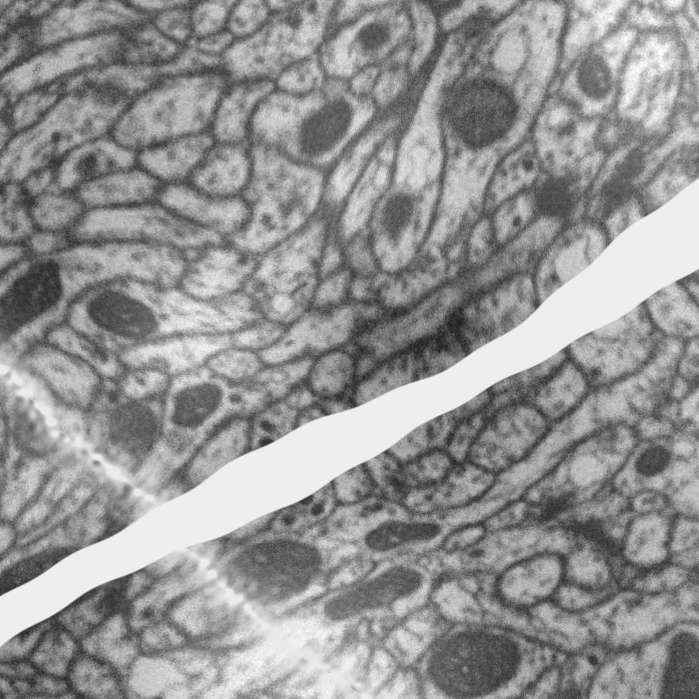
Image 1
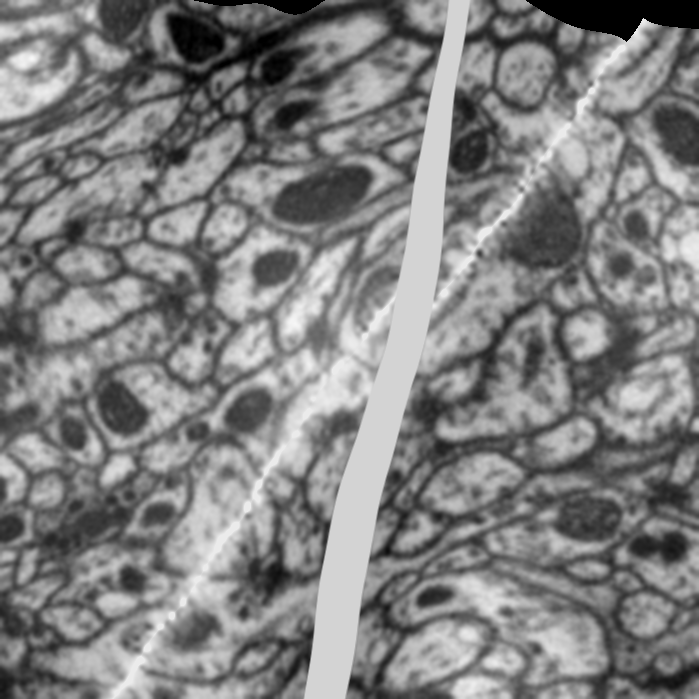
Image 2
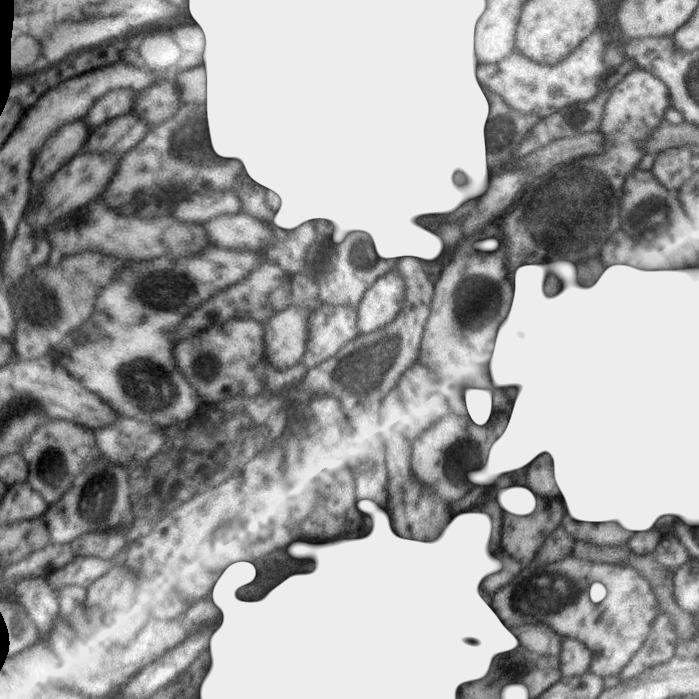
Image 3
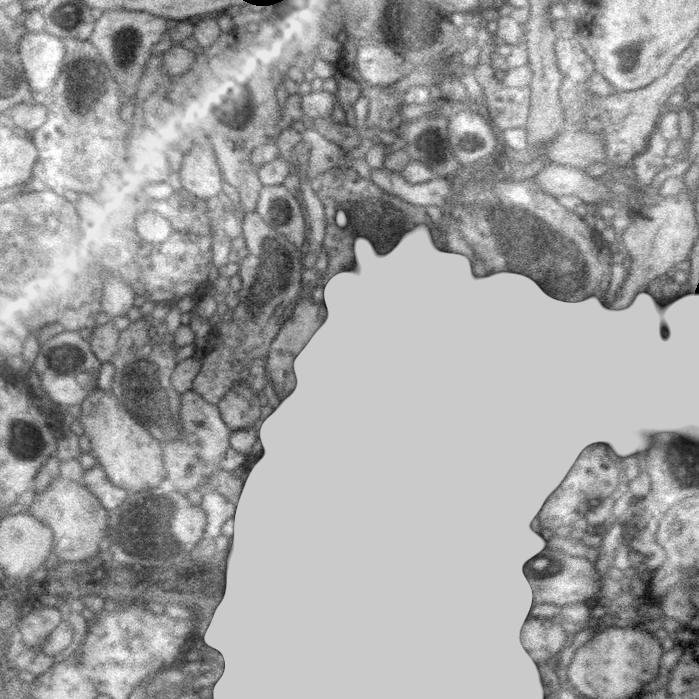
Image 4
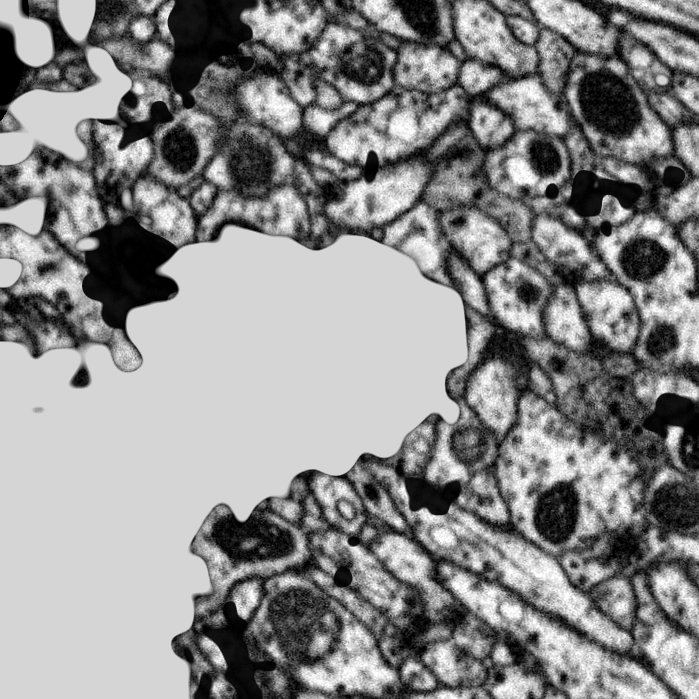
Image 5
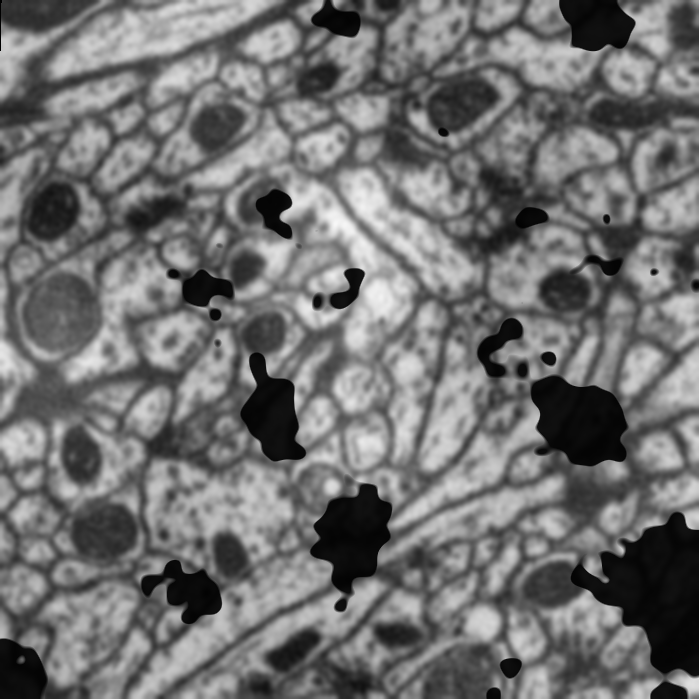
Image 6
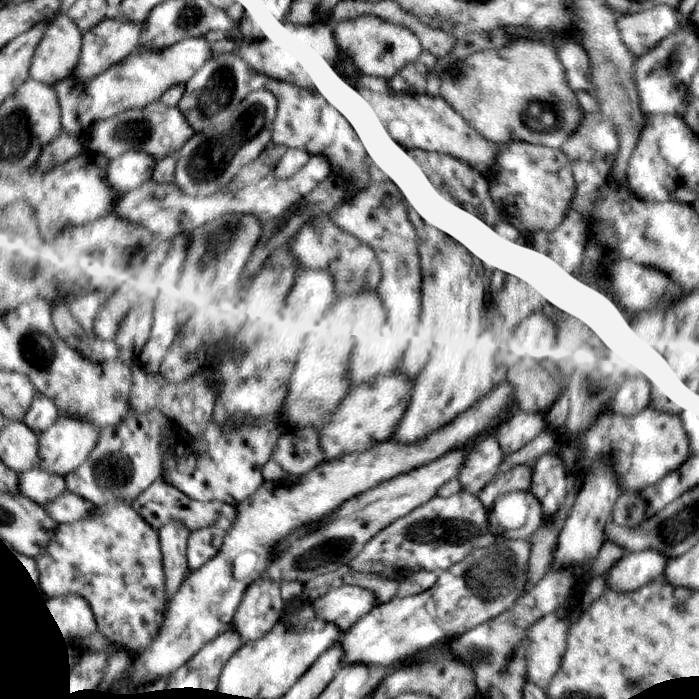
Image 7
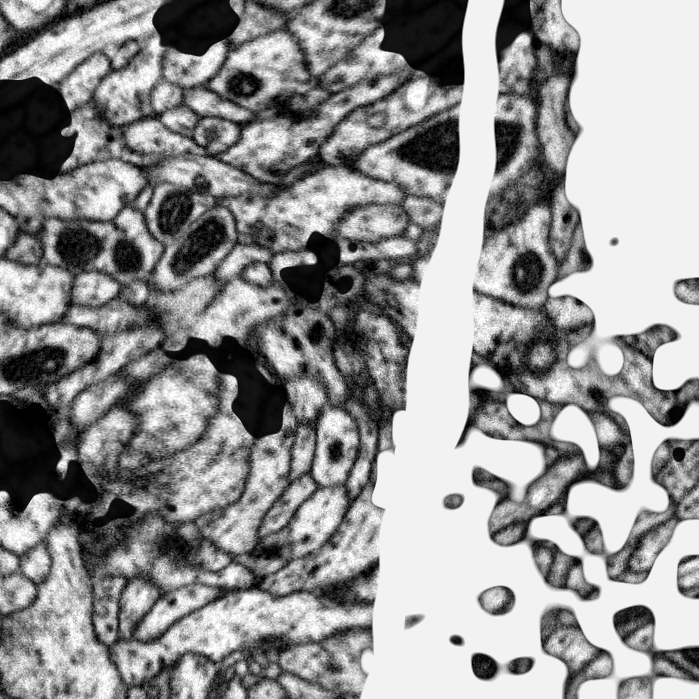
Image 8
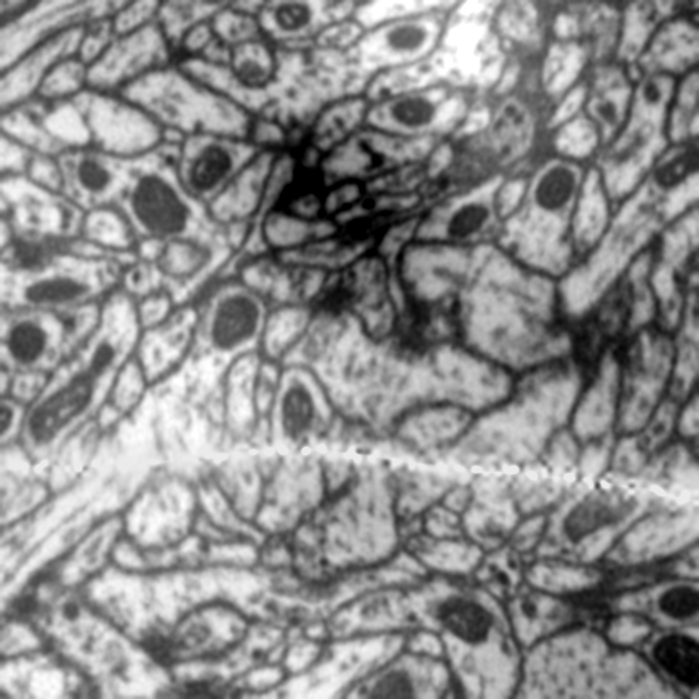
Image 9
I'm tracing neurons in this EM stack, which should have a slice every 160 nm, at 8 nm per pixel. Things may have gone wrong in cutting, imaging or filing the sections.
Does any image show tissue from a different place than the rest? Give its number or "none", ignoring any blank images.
4

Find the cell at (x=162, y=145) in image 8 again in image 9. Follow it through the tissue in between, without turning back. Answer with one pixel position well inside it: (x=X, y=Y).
(x=304, y=82)

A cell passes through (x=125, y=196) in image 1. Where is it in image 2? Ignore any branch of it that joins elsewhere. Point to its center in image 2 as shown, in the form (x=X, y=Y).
(x=79, y=263)

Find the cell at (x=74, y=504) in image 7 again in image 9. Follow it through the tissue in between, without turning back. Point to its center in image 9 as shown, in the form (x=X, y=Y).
(x=5, y=505)

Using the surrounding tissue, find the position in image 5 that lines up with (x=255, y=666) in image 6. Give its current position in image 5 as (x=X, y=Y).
(x=525, y=622)

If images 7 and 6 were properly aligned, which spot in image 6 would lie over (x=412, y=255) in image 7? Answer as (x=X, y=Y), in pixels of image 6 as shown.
(x=418, y=386)

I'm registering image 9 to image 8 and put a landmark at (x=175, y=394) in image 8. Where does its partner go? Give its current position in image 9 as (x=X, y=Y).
(x=185, y=335)

